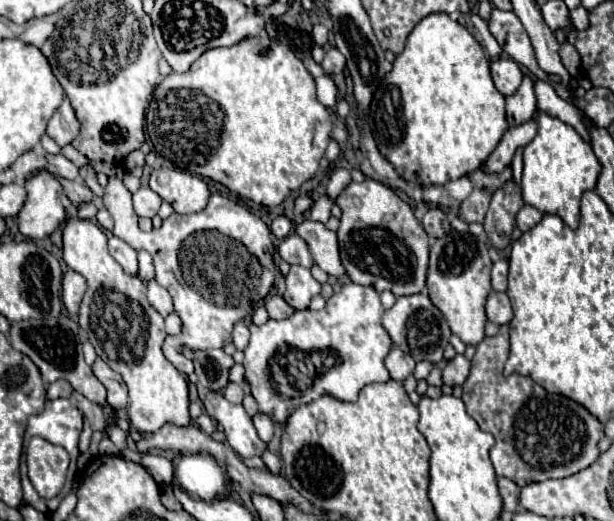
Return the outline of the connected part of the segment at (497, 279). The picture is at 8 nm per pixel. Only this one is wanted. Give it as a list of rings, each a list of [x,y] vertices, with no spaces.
[[[498,260],[492,266],[492,288],[504,292],[506,282],[508,282],[508,260]]]

